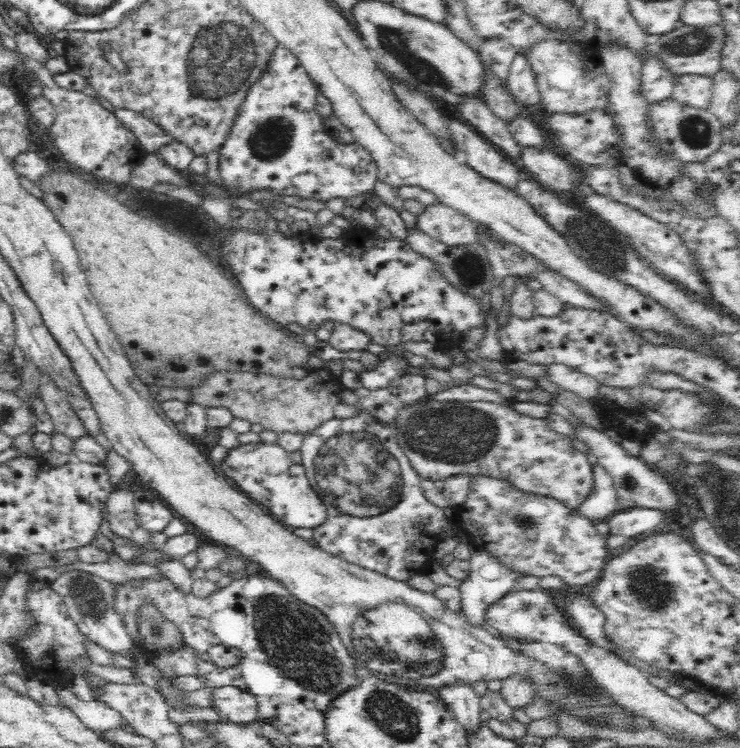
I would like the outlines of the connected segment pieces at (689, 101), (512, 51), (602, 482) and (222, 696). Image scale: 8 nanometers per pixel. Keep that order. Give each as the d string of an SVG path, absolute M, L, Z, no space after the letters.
M698 74L680 75L672 99L698 109L707 109L712 97L713 77Z
M486 39L477 50L484 67L490 70L494 77L504 82L509 76L509 69L517 56L517 50L501 39Z
M599 463L591 466L592 482L586 498L578 503L575 510L586 518L607 518L621 510L616 502L617 490L613 487L610 474Z
M233 686L214 687L210 690L210 708L220 720L240 724L256 720L256 702L251 694Z

